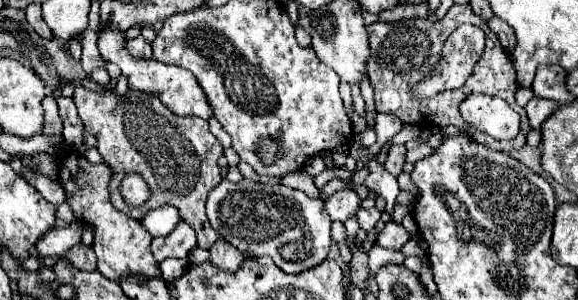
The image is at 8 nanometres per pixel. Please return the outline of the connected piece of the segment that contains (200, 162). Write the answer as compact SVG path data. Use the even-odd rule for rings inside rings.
M78 86L74 102L84 126L98 140L98 152L114 170L114 178L108 184L112 206L134 220L142 220L144 212L170 204L178 208L180 216L196 230L198 248L210 248L216 242L218 232L208 222L206 196L222 180L218 158L224 154L224 148L210 132L208 122L196 116L180 118L172 114L156 96L132 88L120 96L112 90L94 92ZM128 172L142 174L150 184L152 198L140 208L128 206L118 192L118 184Z

